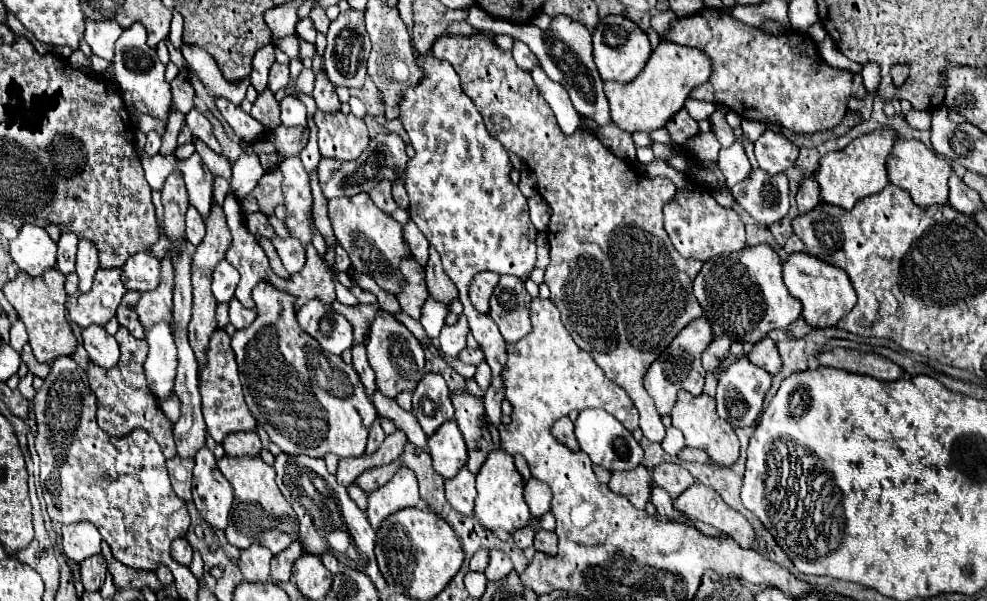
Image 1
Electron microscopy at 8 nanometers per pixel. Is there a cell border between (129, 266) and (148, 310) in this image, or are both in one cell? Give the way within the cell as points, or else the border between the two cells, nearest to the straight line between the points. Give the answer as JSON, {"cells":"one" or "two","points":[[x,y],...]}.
{"cells":"two","points":[[141,294],[151,291],[152,289],[155,289],[160,284],[162,274],[162,268],[160,263],[161,260]]}

